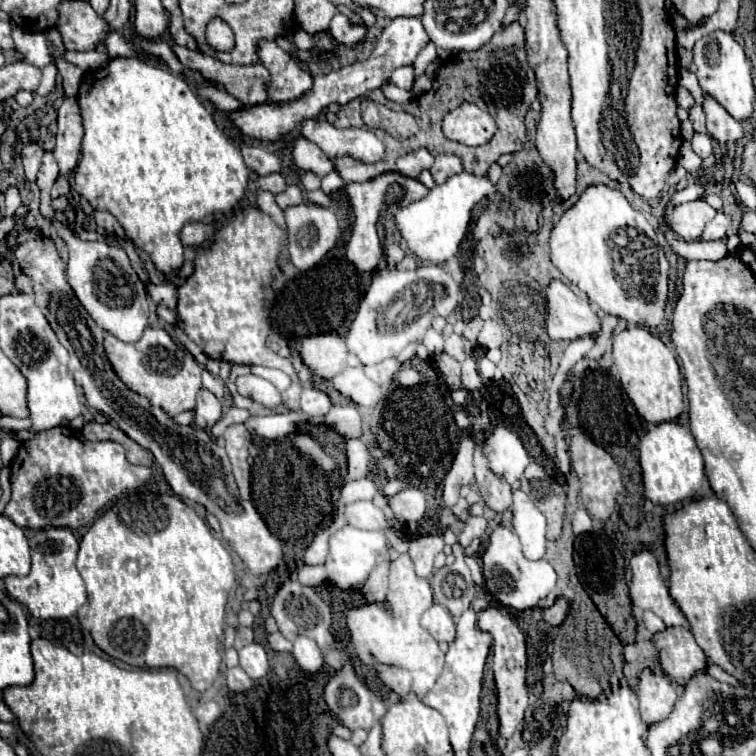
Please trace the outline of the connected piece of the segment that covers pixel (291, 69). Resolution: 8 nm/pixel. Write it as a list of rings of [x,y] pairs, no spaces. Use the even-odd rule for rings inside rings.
[[[274,40],[258,42],[260,64],[270,72],[268,100],[272,104],[286,104],[298,100],[312,88],[312,76],[304,72],[296,60],[276,46]]]

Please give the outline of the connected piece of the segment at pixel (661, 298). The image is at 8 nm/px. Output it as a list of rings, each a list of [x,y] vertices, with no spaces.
[[[590,186],[578,202],[560,218],[552,228],[550,236],[552,264],[582,292],[588,294],[590,302],[602,312],[628,320],[632,314],[632,326],[658,328],[664,322],[664,310],[668,302],[668,276],[670,264],[660,244],[656,244],[656,229],[648,220],[634,210],[620,190],[608,186]]]

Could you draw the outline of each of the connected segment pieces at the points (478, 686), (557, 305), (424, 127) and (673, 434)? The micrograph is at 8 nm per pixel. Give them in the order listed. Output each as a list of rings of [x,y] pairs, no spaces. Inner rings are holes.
[[[468,608],[456,628],[456,640],[450,644],[450,650],[446,652],[446,664],[444,664],[444,672],[442,676],[436,680],[434,688],[424,696],[424,704],[432,706],[434,710],[438,710],[444,718],[446,724],[450,728],[450,744],[452,748],[458,750],[470,750],[470,742],[472,742],[472,734],[478,722],[478,714],[480,714],[480,690],[482,690],[482,674],[484,674],[484,664],[492,646],[492,636],[488,632],[482,632],[476,624],[476,612],[472,608]]]
[[[552,280],[550,282],[550,288],[548,288],[548,296],[546,296],[546,308],[548,308],[548,314],[546,314],[546,330],[548,330],[548,336],[552,340],[576,340],[576,338],[596,338],[602,330],[602,320],[600,316],[592,310],[590,302],[576,296],[564,282],[560,280]]]
[[[512,22],[508,28],[498,30],[492,36],[492,40],[488,44],[484,44],[480,50],[460,52],[456,58],[444,62],[438,76],[436,76],[436,80],[434,80],[434,88],[430,92],[414,98],[410,104],[390,102],[382,94],[382,90],[372,90],[372,92],[364,94],[364,98],[380,102],[390,110],[404,110],[404,112],[412,114],[416,118],[420,130],[418,130],[416,136],[406,138],[406,140],[398,140],[398,138],[386,134],[384,130],[374,130],[376,136],[386,146],[384,158],[380,162],[376,162],[376,164],[366,164],[366,162],[360,162],[356,158],[350,158],[350,156],[336,158],[336,170],[348,182],[366,182],[366,180],[370,180],[370,178],[374,178],[378,174],[392,172],[396,158],[402,156],[404,152],[426,148],[434,156],[438,156],[438,154],[454,154],[458,158],[464,158],[464,170],[466,172],[470,172],[474,176],[484,176],[488,172],[488,168],[502,154],[514,154],[514,152],[524,148],[524,142],[526,142],[524,116],[526,116],[532,100],[536,98],[536,94],[538,94],[536,78],[534,78],[534,72],[532,72],[532,68],[530,68],[530,64],[526,60],[526,54],[524,54],[524,28],[520,26],[520,22]],[[462,102],[488,106],[490,114],[496,118],[498,132],[494,134],[492,142],[488,142],[486,146],[470,148],[470,146],[460,146],[458,142],[452,142],[452,140],[444,138],[444,134],[440,130],[440,122],[442,122],[446,112],[460,106]]]
[[[680,422],[656,424],[646,432],[638,450],[646,498],[650,498],[654,504],[660,506],[678,506],[684,500],[696,496],[704,480],[704,462],[694,442],[694,436],[686,426],[682,426]]]

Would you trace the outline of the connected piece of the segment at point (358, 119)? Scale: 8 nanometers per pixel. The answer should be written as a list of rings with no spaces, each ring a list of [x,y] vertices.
[[[362,98],[346,104],[338,112],[338,120],[334,122],[334,126],[336,128],[362,128],[364,124],[362,124],[362,116],[360,116],[360,102],[362,102]]]

